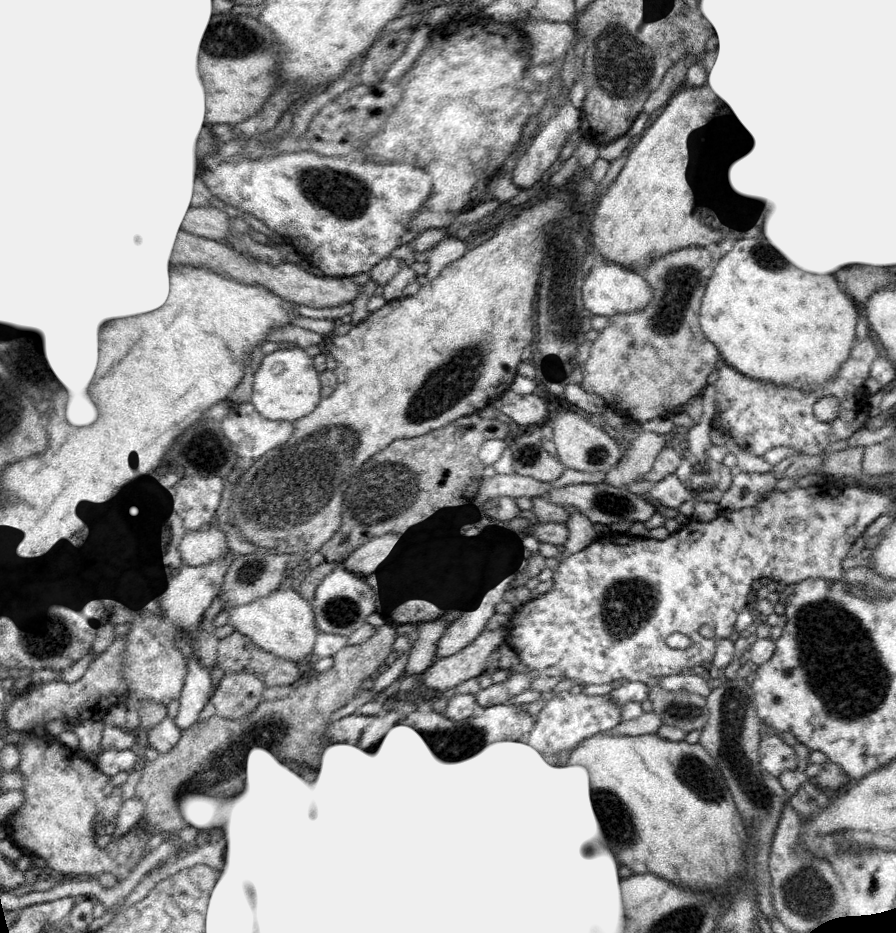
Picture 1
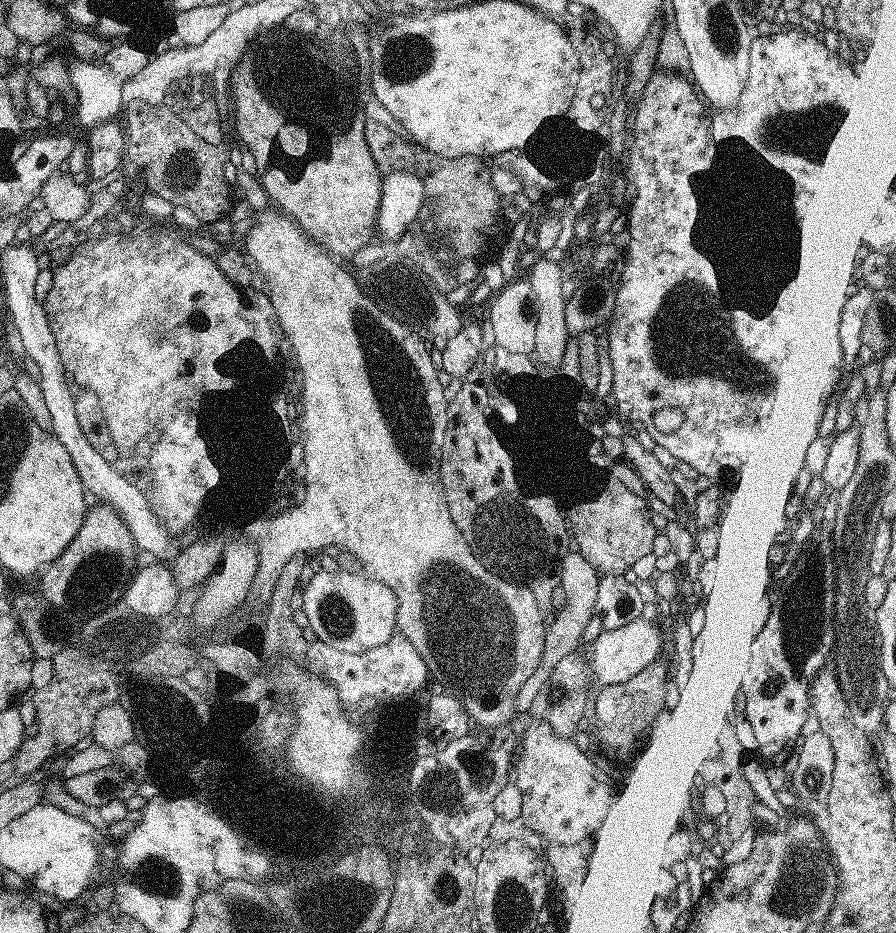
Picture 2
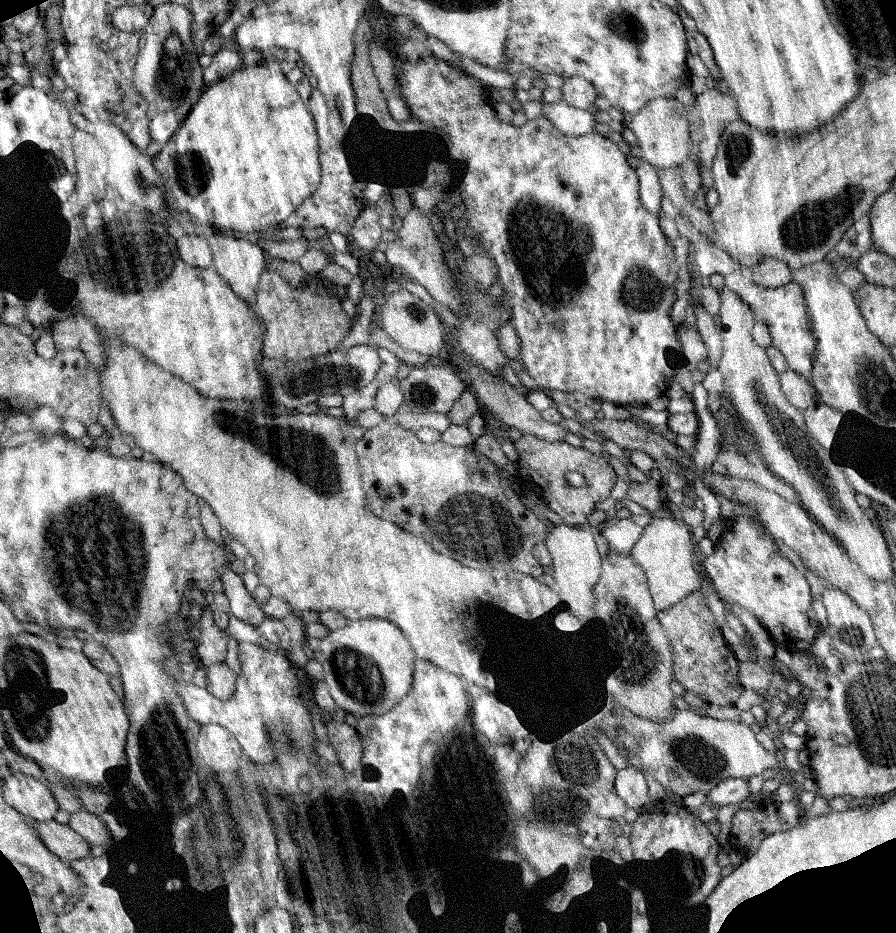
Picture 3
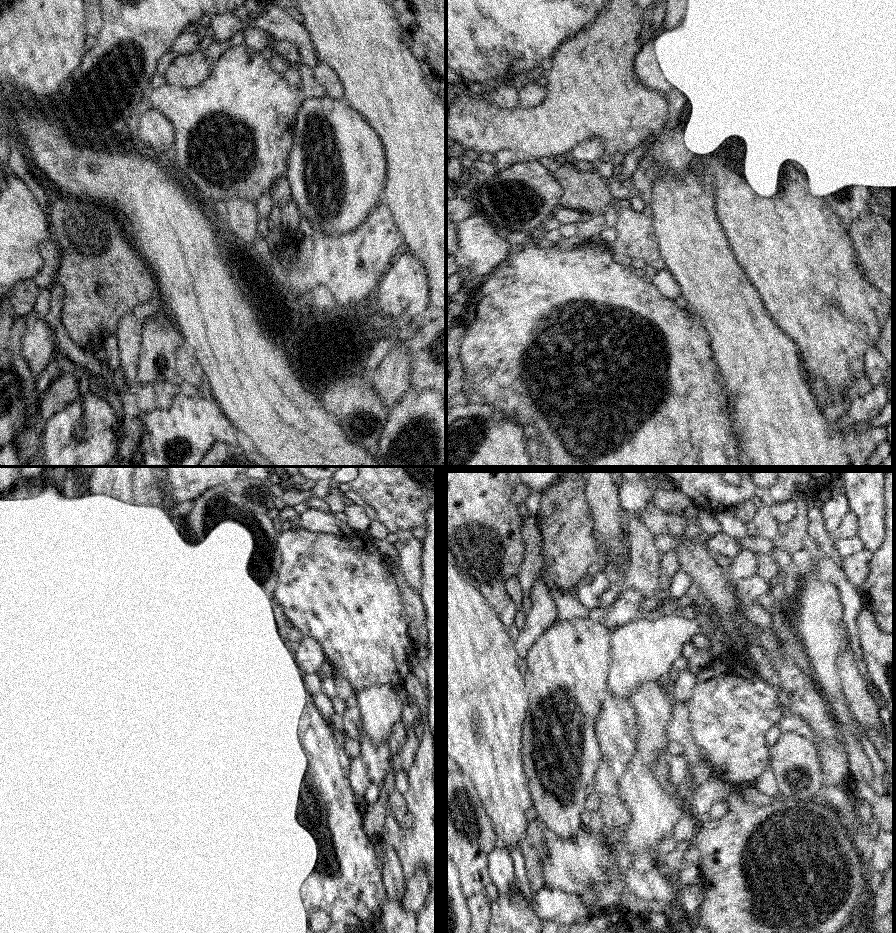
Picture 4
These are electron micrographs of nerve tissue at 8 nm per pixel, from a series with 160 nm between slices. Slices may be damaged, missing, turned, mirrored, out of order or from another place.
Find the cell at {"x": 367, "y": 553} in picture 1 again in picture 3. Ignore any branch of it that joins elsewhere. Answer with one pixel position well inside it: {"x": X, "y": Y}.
{"x": 573, "y": 548}

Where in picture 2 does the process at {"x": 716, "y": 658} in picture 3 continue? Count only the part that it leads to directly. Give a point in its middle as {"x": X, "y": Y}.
{"x": 623, "y": 712}

